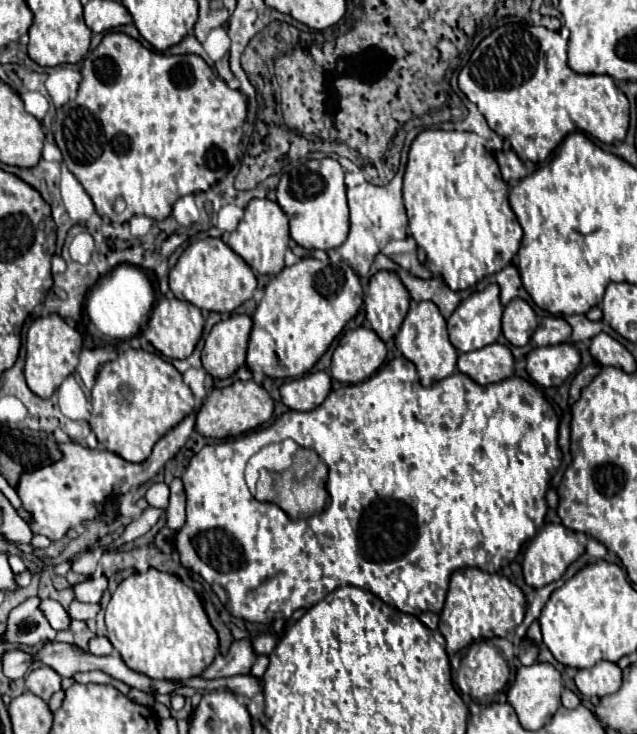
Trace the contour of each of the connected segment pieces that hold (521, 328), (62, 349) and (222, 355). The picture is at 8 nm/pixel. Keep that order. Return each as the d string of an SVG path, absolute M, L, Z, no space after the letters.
M515 297L503 311L503 335L511 345L527 345L537 329L537 315L533 307Z
M47 315L33 321L27 331L27 357L25 357L25 379L29 389L41 399L49 399L61 381L77 369L81 353L81 335L71 329L59 315Z
M229 315L227 319L213 325L203 345L203 369L217 379L231 377L239 367L245 365L247 343L253 321L249 315Z

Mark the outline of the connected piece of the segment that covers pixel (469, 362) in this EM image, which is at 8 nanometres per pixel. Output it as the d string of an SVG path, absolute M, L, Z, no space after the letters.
M491 343L483 349L461 353L457 367L479 385L499 383L513 375L511 351L501 343Z

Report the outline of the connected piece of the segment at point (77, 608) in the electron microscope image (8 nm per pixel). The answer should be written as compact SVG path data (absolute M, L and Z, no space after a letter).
M73 601L67 609L67 613L71 615L71 619L81 619L81 621L87 621L87 619L93 619L95 615L99 613L101 606L99 603L83 603L81 601Z

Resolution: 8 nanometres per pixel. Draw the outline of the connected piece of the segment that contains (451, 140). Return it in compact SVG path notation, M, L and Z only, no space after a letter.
M429 129L417 135L409 149L409 161L403 177L403 199L409 217L409 231L427 253L427 261L453 291L473 287L485 275L501 271L519 251L523 229L507 201L509 187L499 173L495 157L481 145L475 133Z

